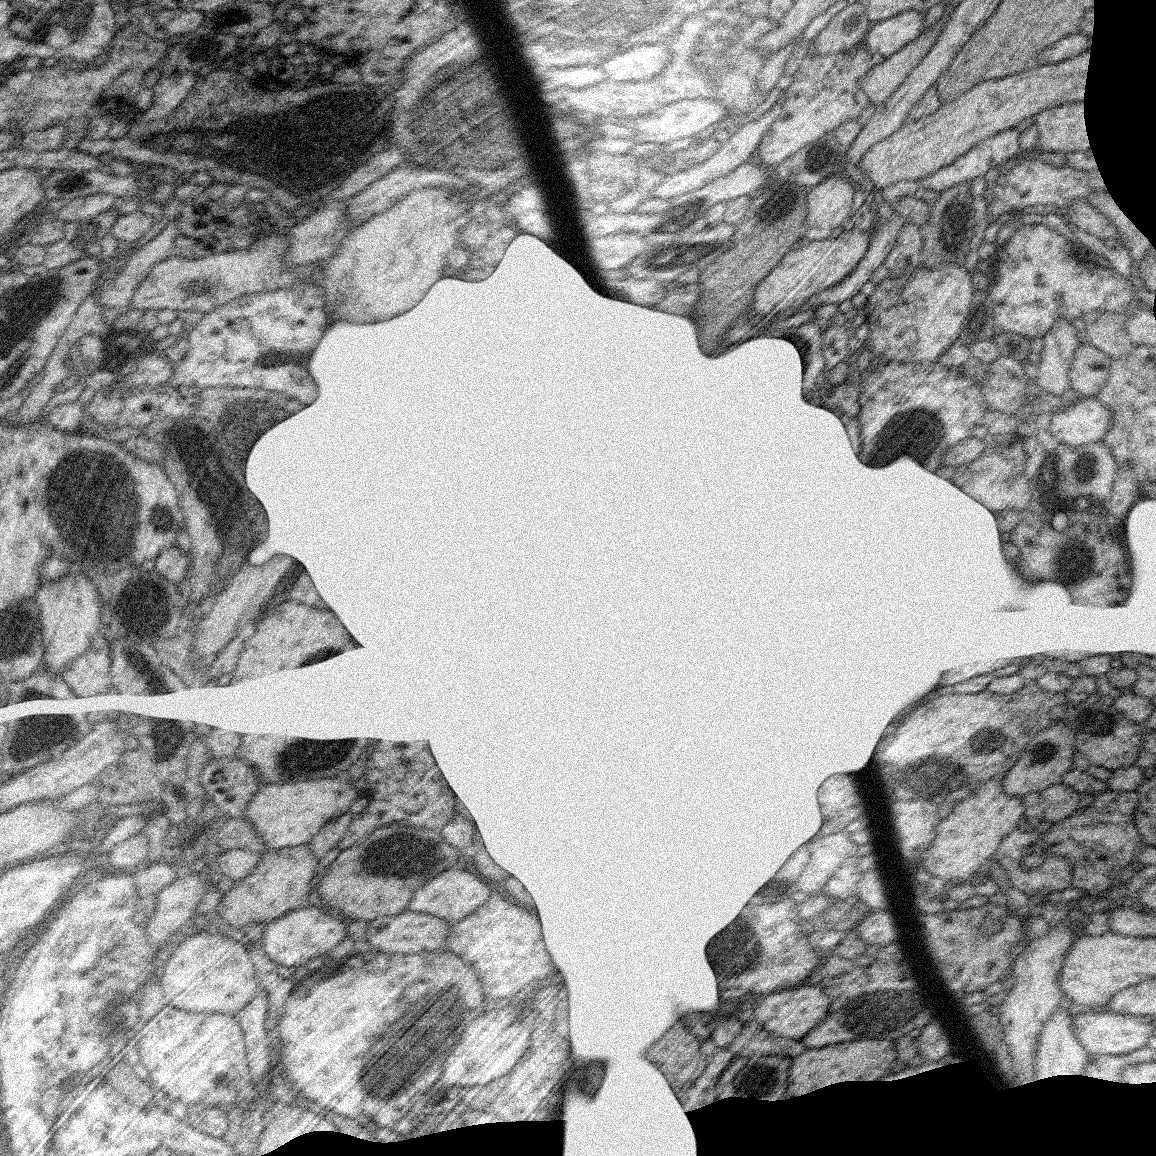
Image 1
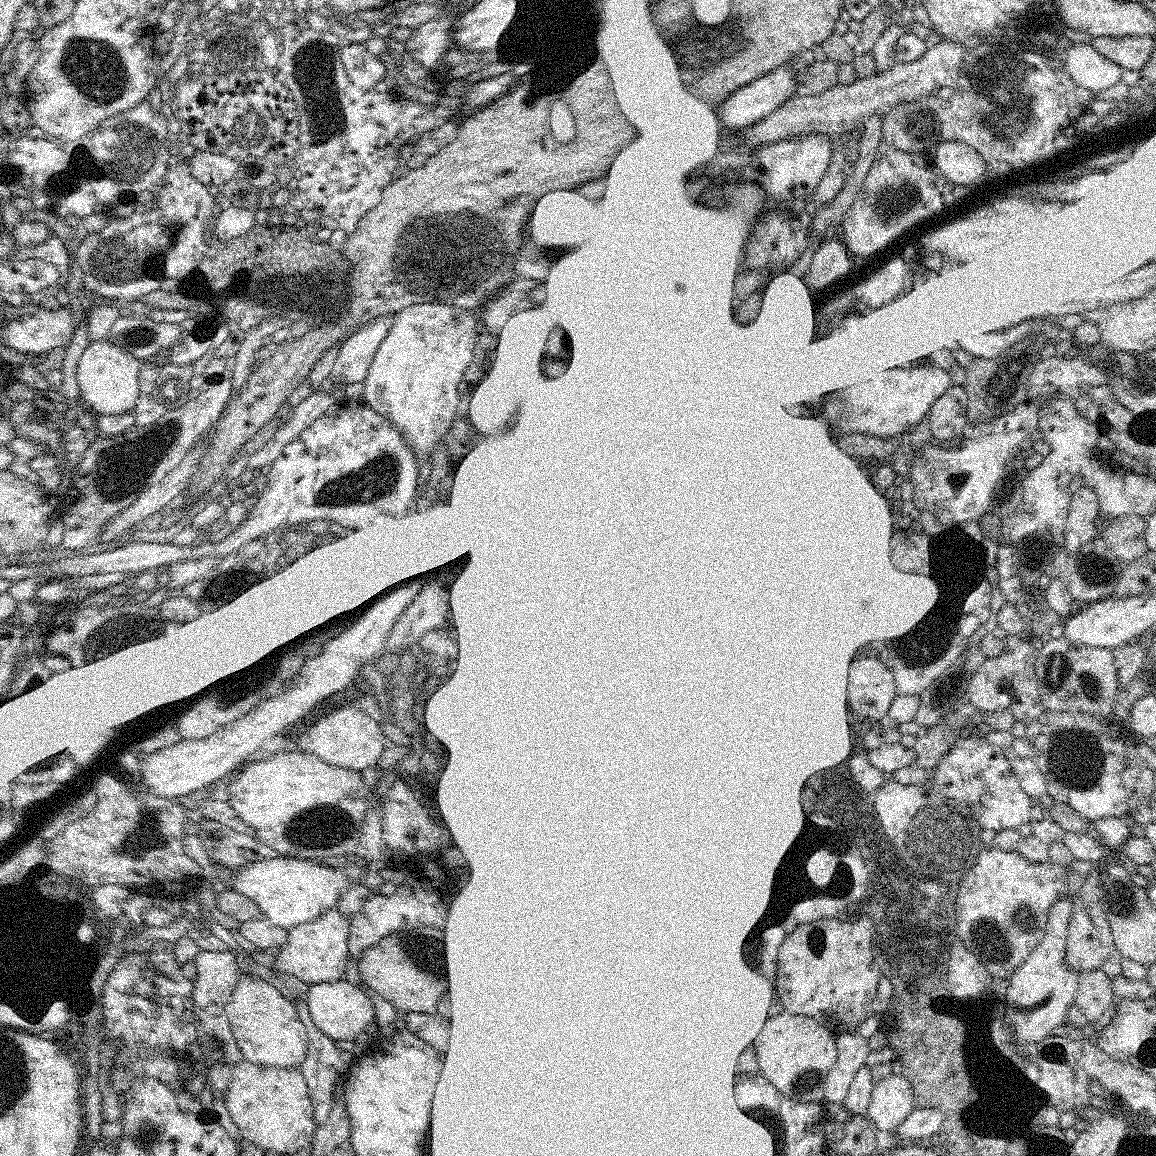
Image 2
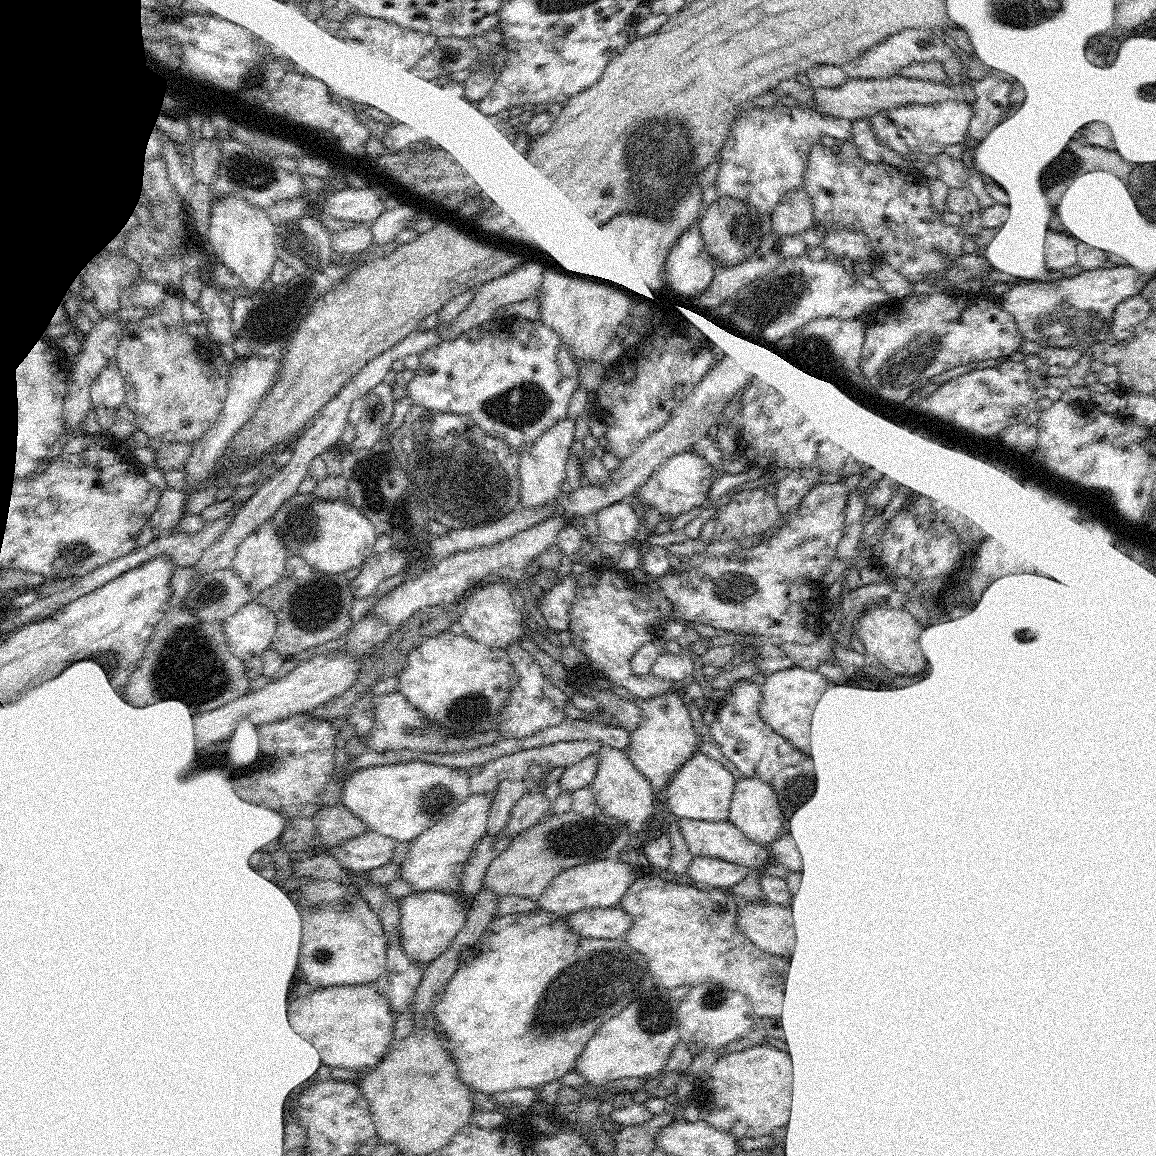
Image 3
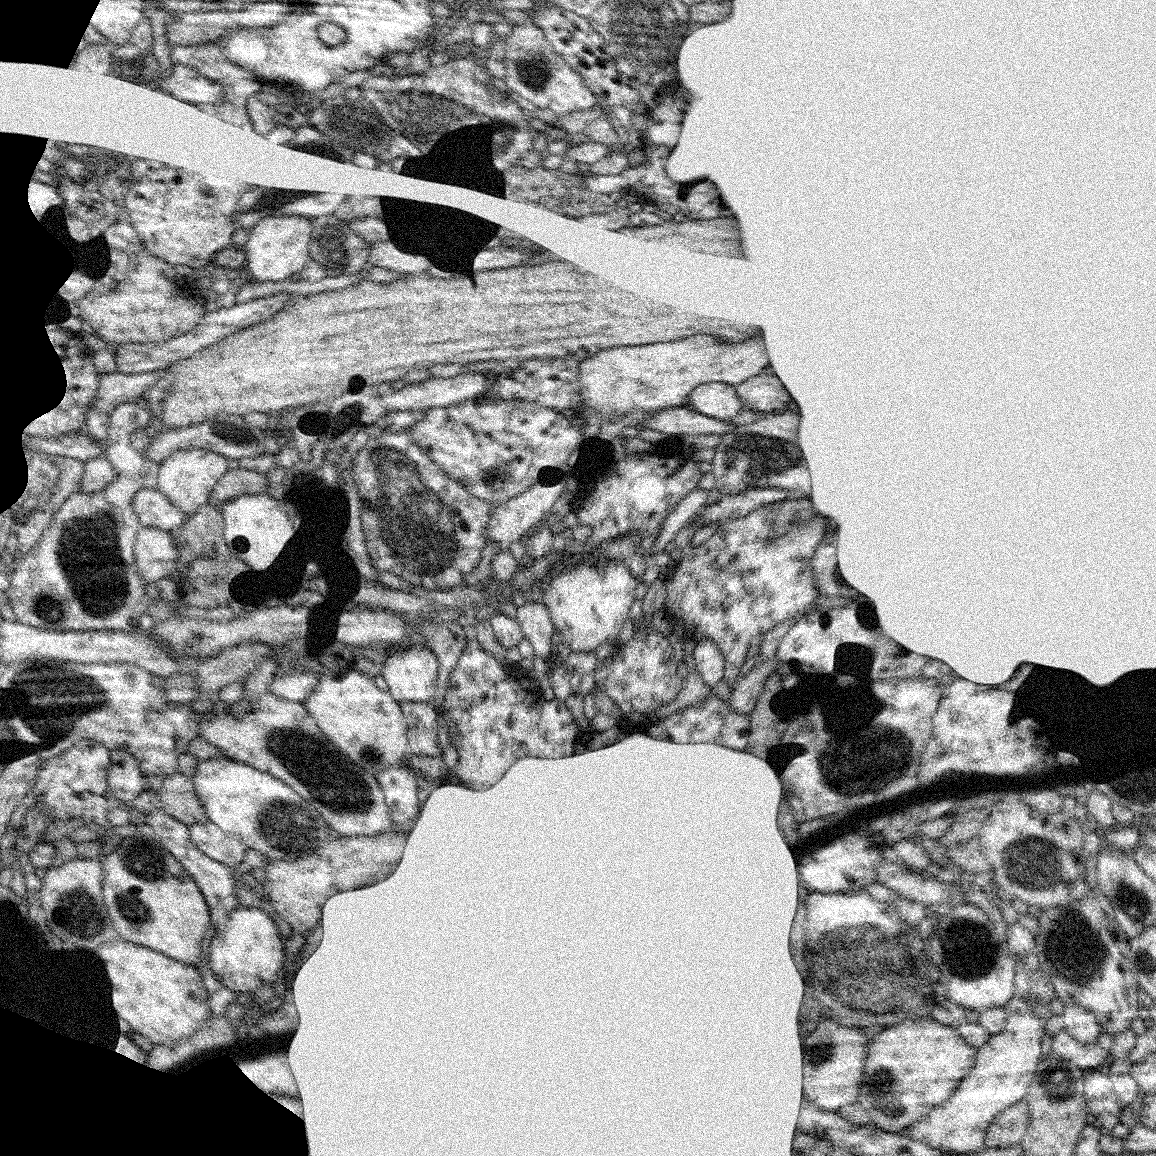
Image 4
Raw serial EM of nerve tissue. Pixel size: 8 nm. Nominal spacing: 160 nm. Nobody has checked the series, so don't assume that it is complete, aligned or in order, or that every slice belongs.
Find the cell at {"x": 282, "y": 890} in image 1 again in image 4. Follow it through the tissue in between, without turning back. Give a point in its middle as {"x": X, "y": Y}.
{"x": 297, "y": 893}

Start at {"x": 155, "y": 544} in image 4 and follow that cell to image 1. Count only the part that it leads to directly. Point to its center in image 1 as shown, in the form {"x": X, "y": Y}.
{"x": 92, "y": 674}

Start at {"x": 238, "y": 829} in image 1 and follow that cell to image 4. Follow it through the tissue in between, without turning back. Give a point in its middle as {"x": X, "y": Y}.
{"x": 178, "y": 795}

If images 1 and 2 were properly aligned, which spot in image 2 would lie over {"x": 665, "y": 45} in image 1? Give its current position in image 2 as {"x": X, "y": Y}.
{"x": 766, "y": 83}

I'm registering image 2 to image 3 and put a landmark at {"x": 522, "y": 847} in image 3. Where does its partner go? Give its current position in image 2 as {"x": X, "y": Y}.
{"x": 410, "y": 958}

